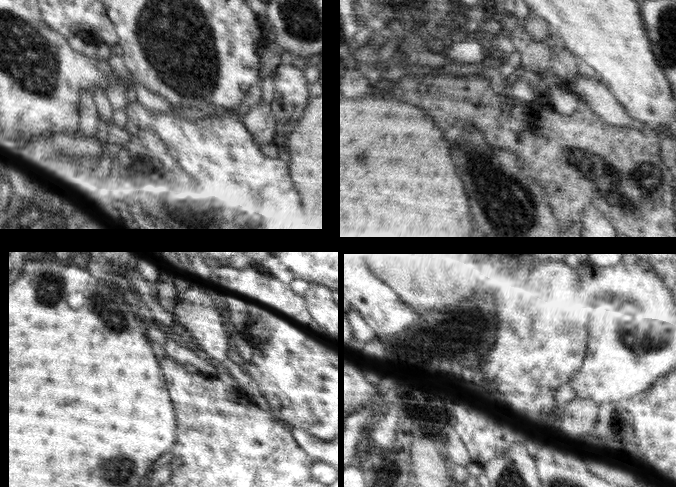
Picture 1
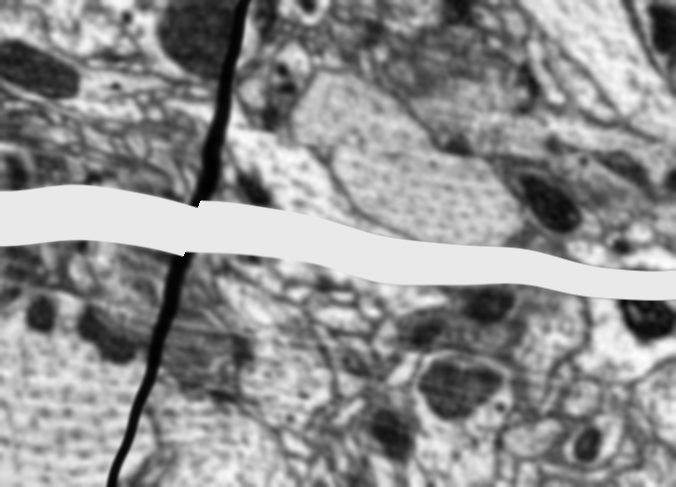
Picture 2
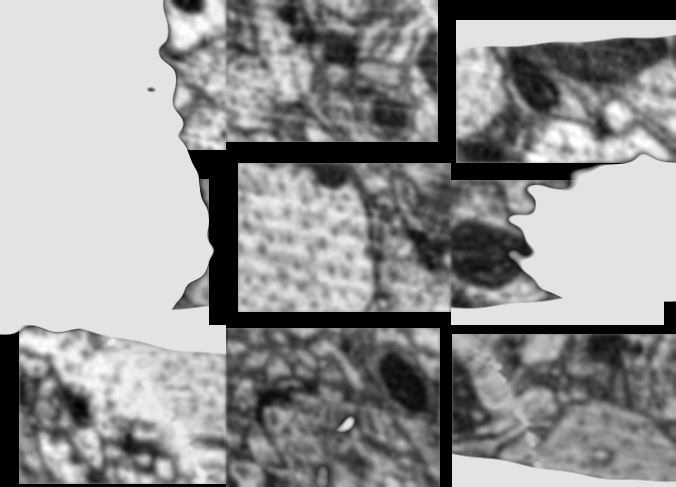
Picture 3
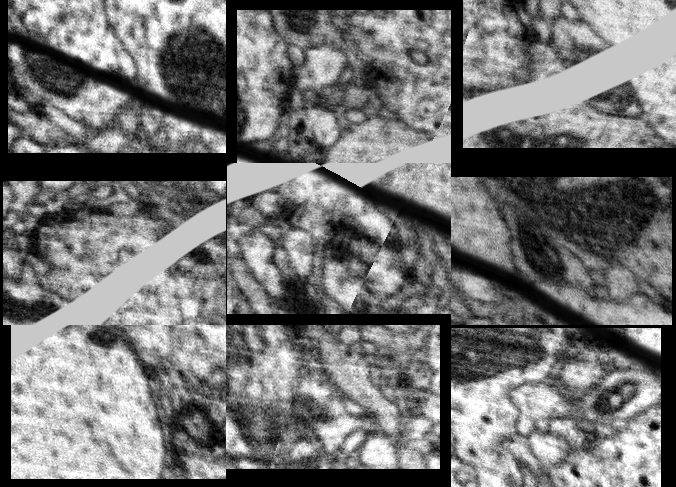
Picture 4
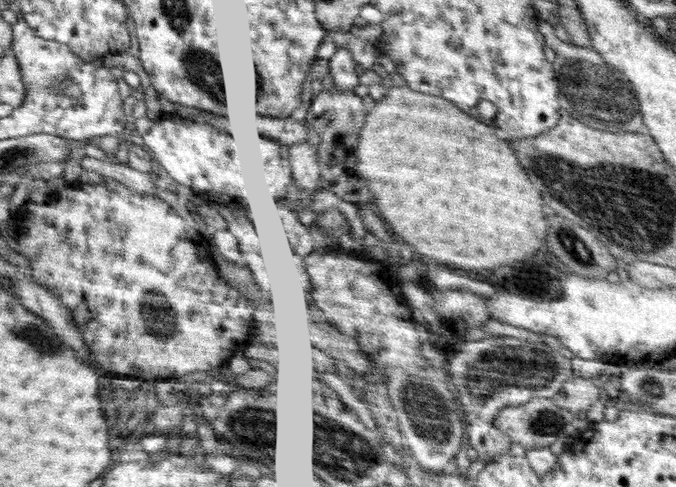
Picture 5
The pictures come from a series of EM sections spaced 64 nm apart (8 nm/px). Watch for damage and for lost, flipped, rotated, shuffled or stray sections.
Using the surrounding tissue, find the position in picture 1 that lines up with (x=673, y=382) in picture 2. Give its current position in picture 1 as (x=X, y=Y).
(x=664, y=400)

